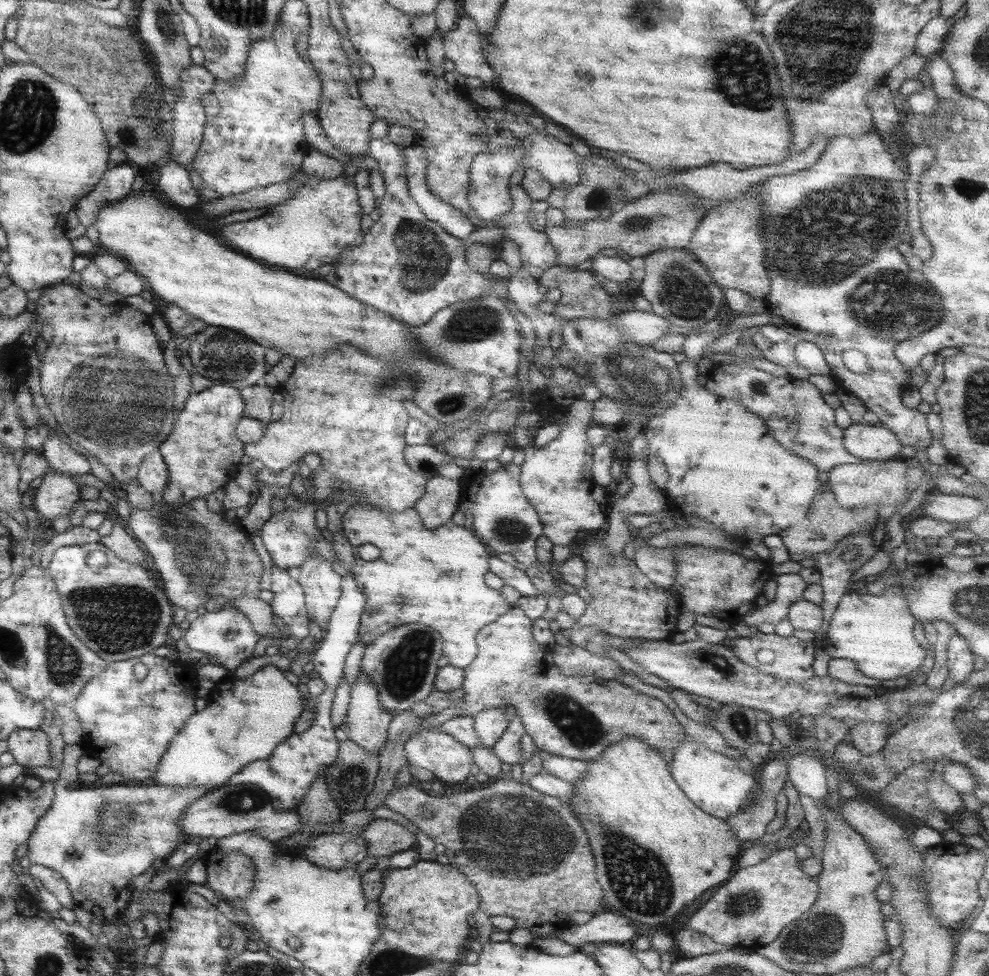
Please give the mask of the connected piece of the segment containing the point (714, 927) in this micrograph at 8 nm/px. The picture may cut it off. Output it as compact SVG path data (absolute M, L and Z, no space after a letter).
M792 848L778 849L754 866L737 869L734 876L710 893L712 897L680 928L690 929L725 947L757 948L772 942L784 926L800 918L816 900L818 883L804 874Z

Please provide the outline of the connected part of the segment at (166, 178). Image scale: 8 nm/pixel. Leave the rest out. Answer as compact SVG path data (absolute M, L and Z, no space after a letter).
M176 162L171 166L159 168L160 176L156 192L165 198L170 204L187 209L198 201L197 190L191 183L188 171Z

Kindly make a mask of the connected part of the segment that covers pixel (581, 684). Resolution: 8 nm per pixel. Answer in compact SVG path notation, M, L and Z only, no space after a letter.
M510 607L494 622L483 626L476 635L477 656L474 661L462 670L464 680L462 690L463 704L459 708L449 708L438 714L426 717L415 732L436 729L454 716L475 714L488 709L506 708L512 704L517 715L522 719L525 731L533 738L537 750L549 755L577 761L596 760L615 742L625 738L637 738L649 744L670 765L674 751L685 738L682 725L676 720L672 711L662 701L646 694L638 694L629 686L622 686L617 680L599 684L598 680L574 675L562 675L554 665L552 648L540 645L532 637L533 620L520 608Z

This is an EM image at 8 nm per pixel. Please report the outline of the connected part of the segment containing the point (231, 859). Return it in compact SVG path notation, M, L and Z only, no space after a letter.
M219 846L205 853L203 858L207 868L207 879L205 884L226 902L232 902L237 898L244 898L252 892L255 866L249 856L236 851L223 851Z

